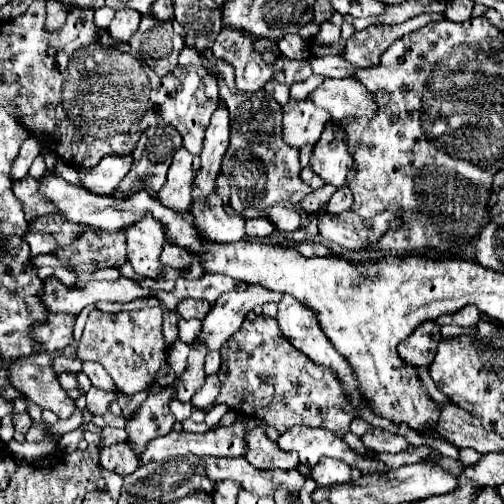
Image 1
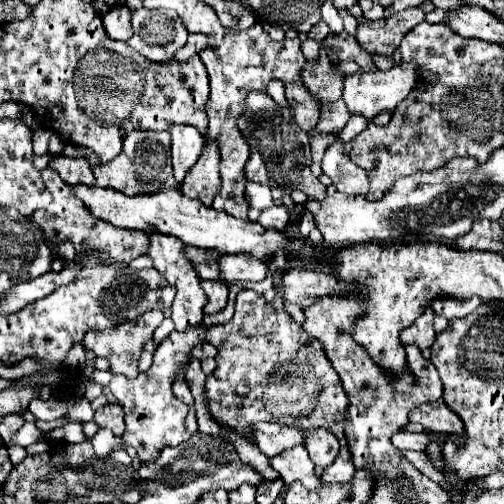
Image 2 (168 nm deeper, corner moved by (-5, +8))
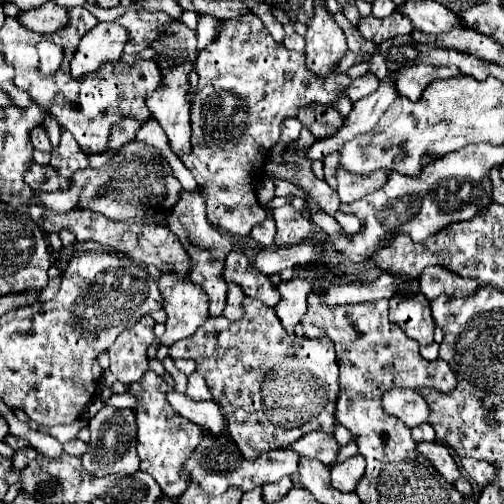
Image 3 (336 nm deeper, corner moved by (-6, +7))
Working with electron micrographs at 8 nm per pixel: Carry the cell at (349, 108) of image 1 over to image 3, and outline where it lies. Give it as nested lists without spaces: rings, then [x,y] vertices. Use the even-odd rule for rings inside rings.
[[[415,65],[415,67],[403,67],[399,71],[397,89],[399,95],[419,101],[425,85],[429,85],[435,79],[447,79],[447,77],[459,77],[461,71],[457,67],[437,67],[437,65]]]

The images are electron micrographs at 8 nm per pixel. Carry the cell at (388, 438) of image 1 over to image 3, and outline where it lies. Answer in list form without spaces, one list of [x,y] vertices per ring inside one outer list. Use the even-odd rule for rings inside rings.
[[[433,441],[433,443],[417,443],[417,449],[419,453],[423,453],[425,457],[431,459],[431,463],[435,465],[435,469],[449,481],[449,483],[455,483],[461,473],[459,473],[459,467],[455,465],[451,453],[447,447],[439,445],[439,441]]]

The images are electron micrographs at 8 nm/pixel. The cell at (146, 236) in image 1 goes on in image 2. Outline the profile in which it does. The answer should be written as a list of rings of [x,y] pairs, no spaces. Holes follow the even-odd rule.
[[[148,230],[146,236],[148,236],[148,242],[150,242],[150,248],[148,248],[146,256],[152,258],[154,268],[156,268],[170,284],[174,284],[176,290],[178,290],[178,292],[176,292],[176,298],[174,298],[174,302],[172,302],[172,320],[174,320],[174,324],[176,324],[176,330],[178,330],[178,332],[184,332],[188,326],[200,324],[202,318],[204,318],[202,308],[204,308],[204,304],[206,304],[206,294],[204,294],[202,288],[198,286],[198,280],[200,280],[200,278],[198,278],[196,272],[192,270],[190,260],[186,260],[186,258],[182,256],[182,246],[184,246],[184,244],[182,244],[180,240],[174,240],[172,236],[162,236],[162,234],[156,232],[156,230]]]

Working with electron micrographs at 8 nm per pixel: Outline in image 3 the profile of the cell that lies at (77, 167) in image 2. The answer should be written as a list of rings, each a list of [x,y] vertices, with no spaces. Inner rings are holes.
[[[31,161],[27,173],[25,173],[25,183],[33,189],[33,191],[57,191],[57,189],[67,189],[67,185],[71,183],[69,179],[63,179],[55,173],[55,169],[51,169],[51,165],[39,165],[35,161]]]

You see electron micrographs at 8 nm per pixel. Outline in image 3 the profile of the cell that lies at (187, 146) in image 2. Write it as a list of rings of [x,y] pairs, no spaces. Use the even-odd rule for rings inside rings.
[[[175,19],[169,29],[161,31],[157,39],[151,41],[149,45],[155,51],[155,63],[161,71],[161,85],[157,91],[147,95],[147,107],[153,119],[159,121],[163,131],[169,137],[169,145],[175,155],[187,153],[191,149],[191,123],[189,123],[189,73],[195,69],[197,61],[197,31],[189,29],[183,21]]]

